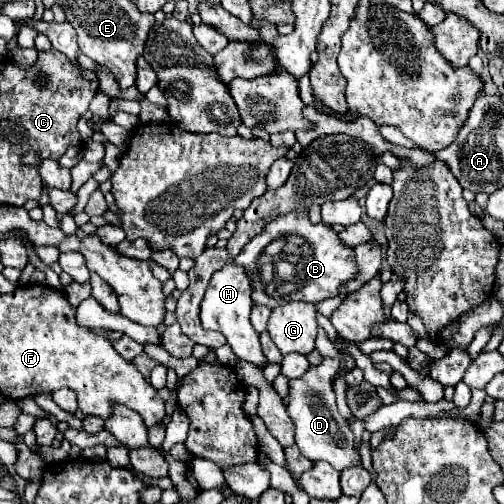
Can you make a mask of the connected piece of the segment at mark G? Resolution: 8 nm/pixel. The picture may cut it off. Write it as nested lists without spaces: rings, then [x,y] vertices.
[[[286,303],[276,307],[268,321],[268,333],[284,355],[312,353],[316,349],[316,331],[316,309],[308,303]]]

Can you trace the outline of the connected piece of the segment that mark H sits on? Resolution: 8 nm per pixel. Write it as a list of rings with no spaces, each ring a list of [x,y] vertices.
[[[234,263],[224,265],[224,269],[216,271],[212,275],[212,281],[208,283],[208,289],[204,293],[204,301],[200,303],[200,321],[204,329],[214,329],[224,333],[228,339],[228,345],[236,353],[238,359],[256,363],[258,367],[266,365],[266,359],[262,355],[260,347],[260,337],[252,329],[250,323],[250,309],[252,309],[252,299],[250,299],[250,279],[246,271]]]

